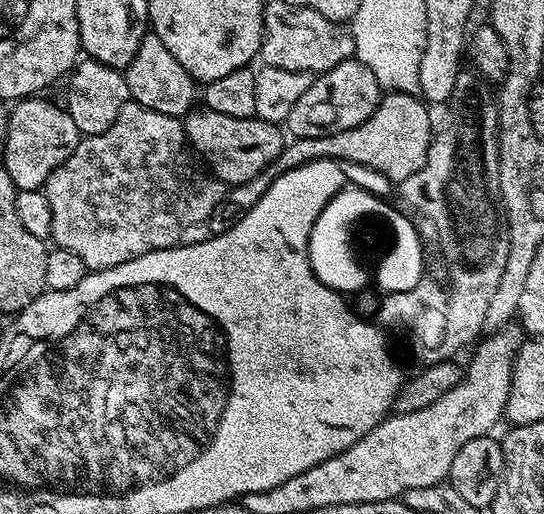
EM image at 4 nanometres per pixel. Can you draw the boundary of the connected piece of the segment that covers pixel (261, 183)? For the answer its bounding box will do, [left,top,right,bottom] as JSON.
[207,91,434,234]

